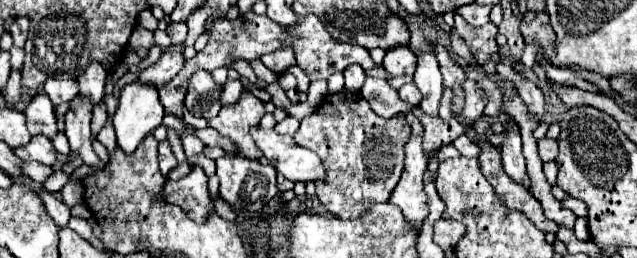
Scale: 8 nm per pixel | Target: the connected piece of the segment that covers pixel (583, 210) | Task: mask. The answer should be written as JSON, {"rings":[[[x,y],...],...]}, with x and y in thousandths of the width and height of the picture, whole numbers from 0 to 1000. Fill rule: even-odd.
{"rings":[[[892,767],[892,775],[885,775],[885,798],[889,798],[889,806],[895,806],[904,837],[914,837],[914,845],[920,845],[920,837],[923,837],[923,806],[920,806],[920,791],[917,791],[914,775]]]}

